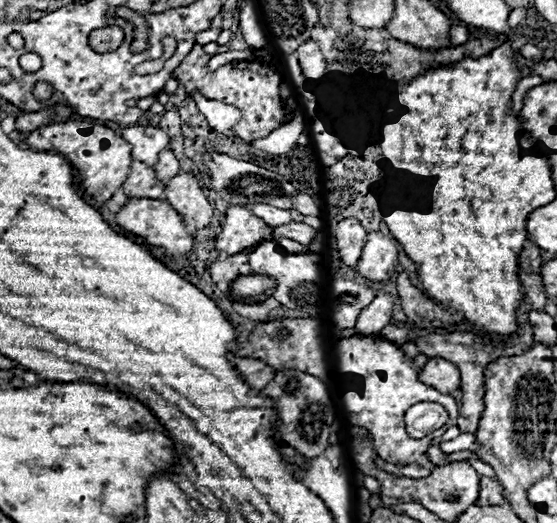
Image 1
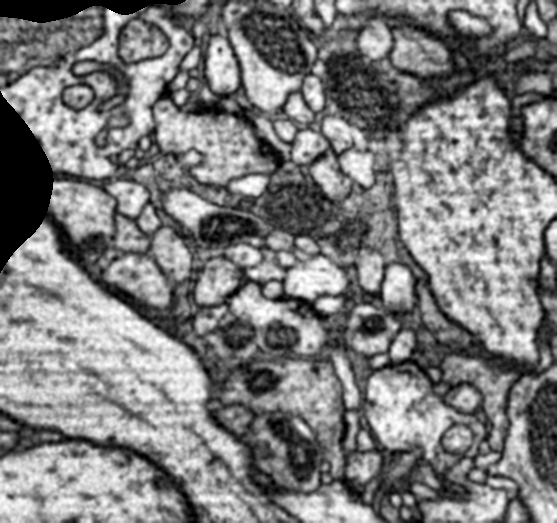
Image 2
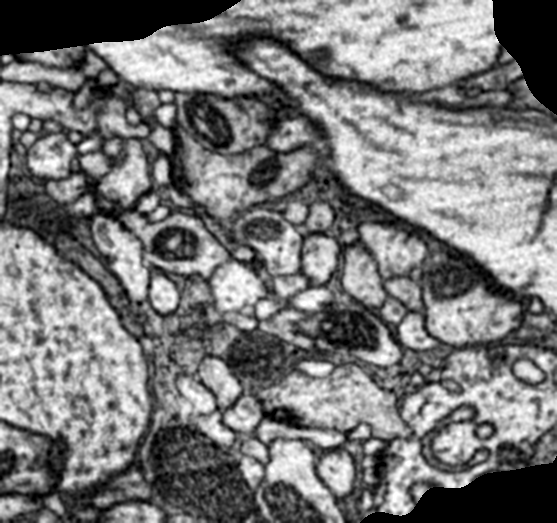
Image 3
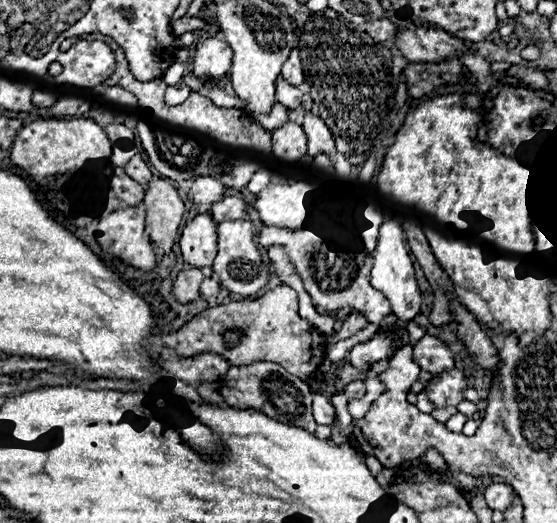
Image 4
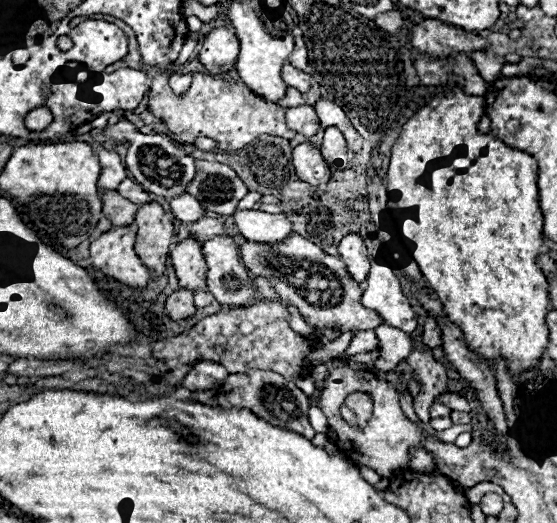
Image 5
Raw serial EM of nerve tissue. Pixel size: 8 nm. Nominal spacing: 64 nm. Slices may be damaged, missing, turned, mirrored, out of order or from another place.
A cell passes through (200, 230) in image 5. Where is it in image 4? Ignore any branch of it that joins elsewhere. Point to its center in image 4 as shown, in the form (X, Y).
(231, 208)

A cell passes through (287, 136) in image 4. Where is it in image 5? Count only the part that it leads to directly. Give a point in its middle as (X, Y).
(304, 120)

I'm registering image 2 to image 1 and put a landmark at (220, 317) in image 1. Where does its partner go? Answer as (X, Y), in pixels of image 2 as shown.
(207, 365)

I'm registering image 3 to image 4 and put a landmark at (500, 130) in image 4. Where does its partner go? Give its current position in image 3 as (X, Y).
(39, 447)

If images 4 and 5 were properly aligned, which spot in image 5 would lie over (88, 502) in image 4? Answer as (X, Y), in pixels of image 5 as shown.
(85, 509)

